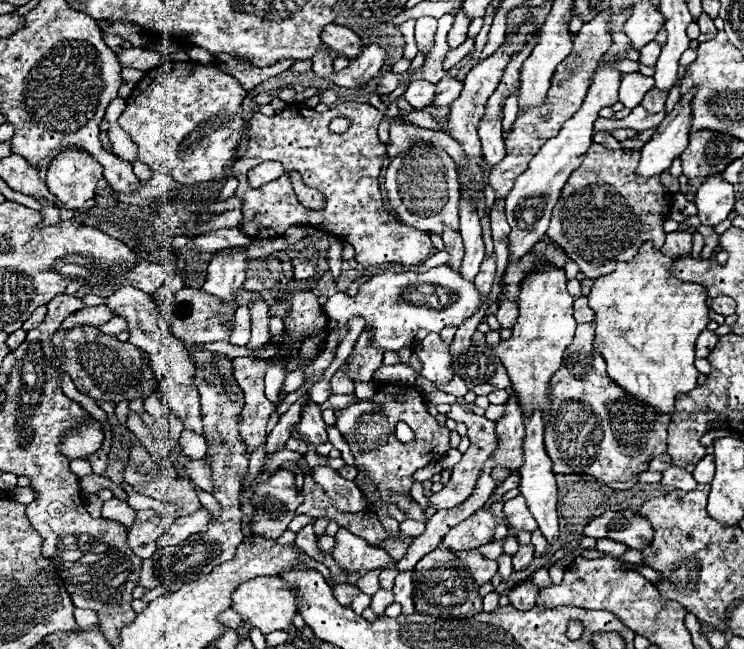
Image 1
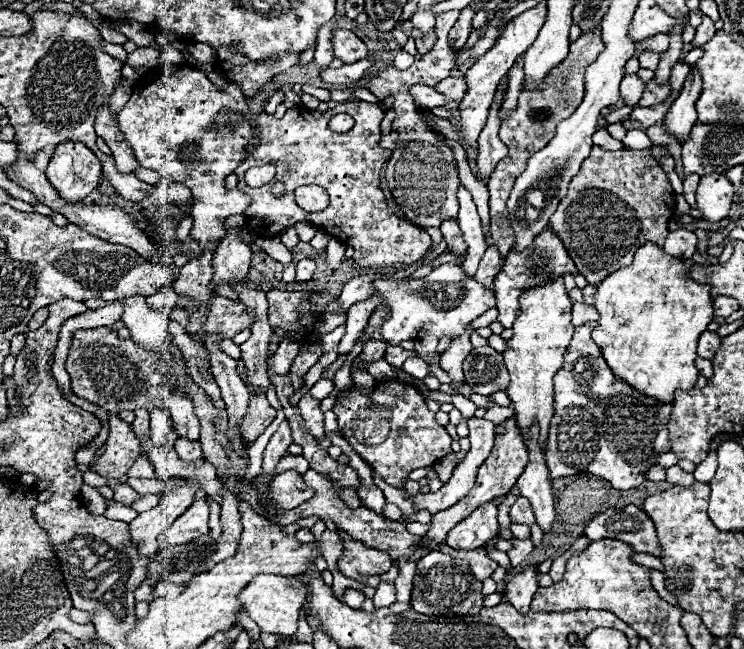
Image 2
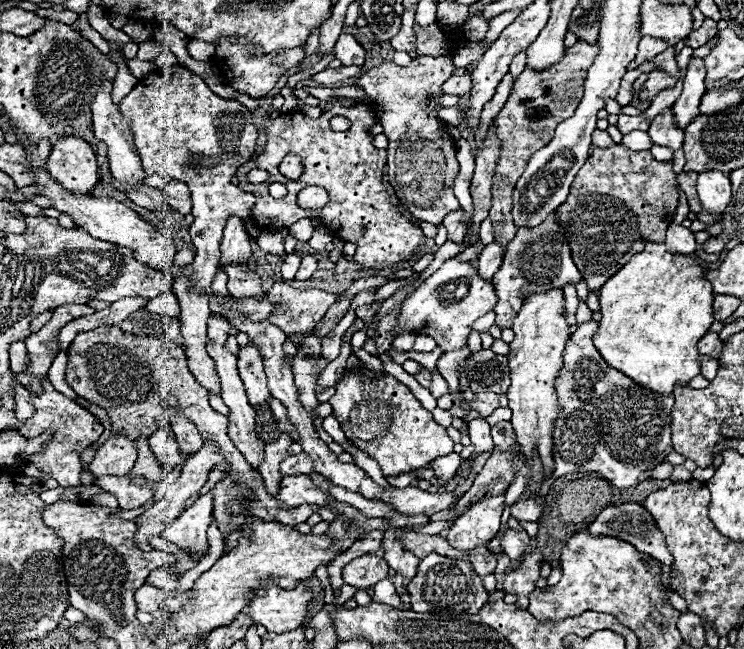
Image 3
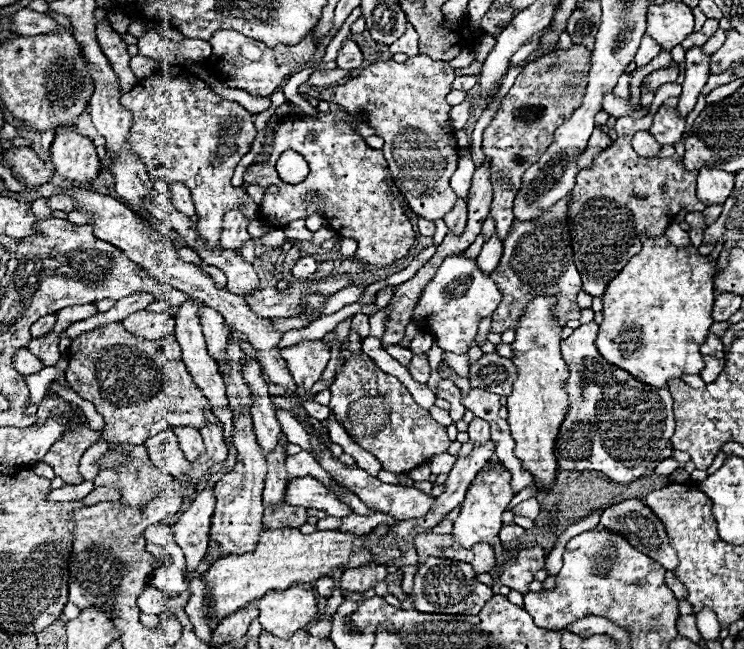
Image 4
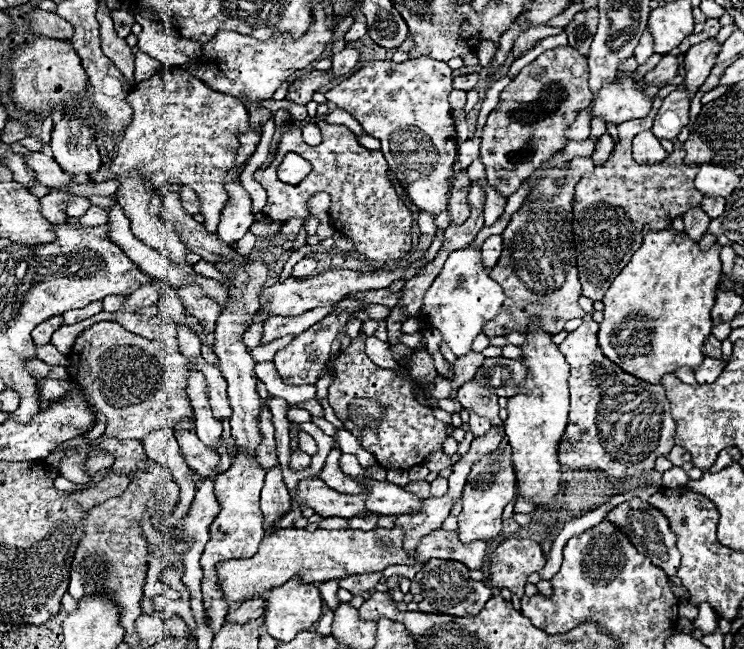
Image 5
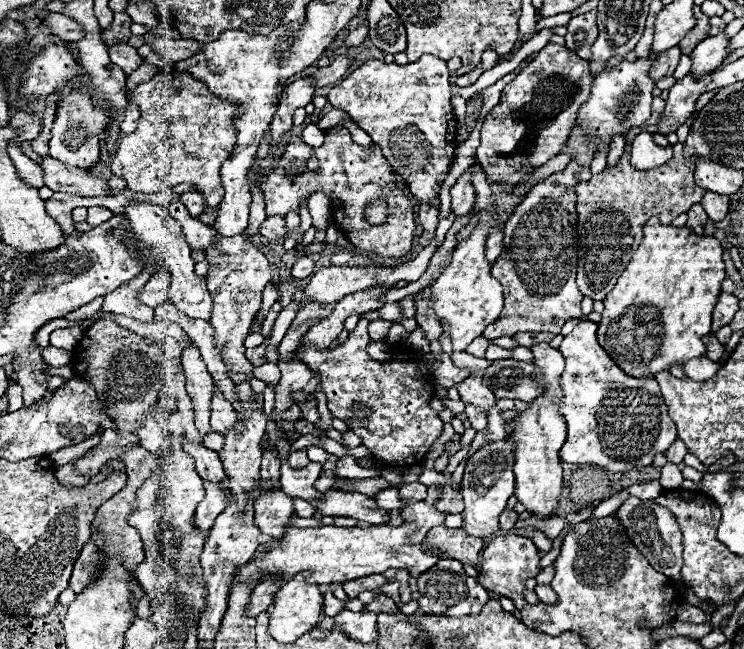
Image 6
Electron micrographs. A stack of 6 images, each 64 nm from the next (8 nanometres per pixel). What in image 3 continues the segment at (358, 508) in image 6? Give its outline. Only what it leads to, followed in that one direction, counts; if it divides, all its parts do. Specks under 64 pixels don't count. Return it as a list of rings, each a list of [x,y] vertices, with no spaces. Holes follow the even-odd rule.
[[[300,474],[300,476],[284,476],[280,484],[280,494],[278,500],[286,506],[300,506],[300,504],[328,504],[328,496],[324,490],[316,488],[316,484],[310,480],[310,476]]]

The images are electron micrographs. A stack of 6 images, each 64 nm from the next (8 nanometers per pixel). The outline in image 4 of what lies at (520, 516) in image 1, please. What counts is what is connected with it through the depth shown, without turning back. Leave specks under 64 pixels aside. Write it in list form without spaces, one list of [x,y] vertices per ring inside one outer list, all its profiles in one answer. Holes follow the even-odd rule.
[[[528,498],[528,500],[520,502],[518,506],[514,506],[512,512],[514,512],[516,516],[526,516],[526,518],[534,520],[534,518],[538,516],[538,512],[540,512],[540,504],[538,504],[536,498]]]

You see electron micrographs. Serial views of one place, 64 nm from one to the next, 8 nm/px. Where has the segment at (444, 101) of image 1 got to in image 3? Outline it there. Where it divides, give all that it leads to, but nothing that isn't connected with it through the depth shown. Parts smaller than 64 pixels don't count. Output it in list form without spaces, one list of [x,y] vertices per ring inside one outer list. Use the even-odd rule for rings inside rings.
[[[468,74],[464,76],[452,76],[446,84],[444,84],[444,92],[446,94],[458,94],[458,96],[464,96],[466,92],[472,90],[472,80]]]

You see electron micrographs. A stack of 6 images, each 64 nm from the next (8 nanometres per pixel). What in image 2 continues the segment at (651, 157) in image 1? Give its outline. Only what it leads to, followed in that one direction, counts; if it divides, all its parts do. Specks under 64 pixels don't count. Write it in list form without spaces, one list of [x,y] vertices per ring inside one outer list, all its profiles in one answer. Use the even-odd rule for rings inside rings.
[[[688,72],[684,80],[684,88],[680,96],[672,102],[668,114],[666,114],[666,130],[668,134],[676,136],[680,142],[686,140],[692,124],[696,122],[696,100],[702,92],[702,80],[700,72]]]

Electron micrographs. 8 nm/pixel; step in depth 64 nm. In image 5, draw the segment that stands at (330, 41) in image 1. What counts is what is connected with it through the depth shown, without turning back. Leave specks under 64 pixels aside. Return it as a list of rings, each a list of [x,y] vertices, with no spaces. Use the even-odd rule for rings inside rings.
[[[346,46],[340,54],[332,56],[332,68],[330,68],[328,72],[330,72],[334,78],[344,76],[344,74],[348,74],[348,72],[358,64],[358,58],[360,58],[358,50],[354,50],[352,46]]]

